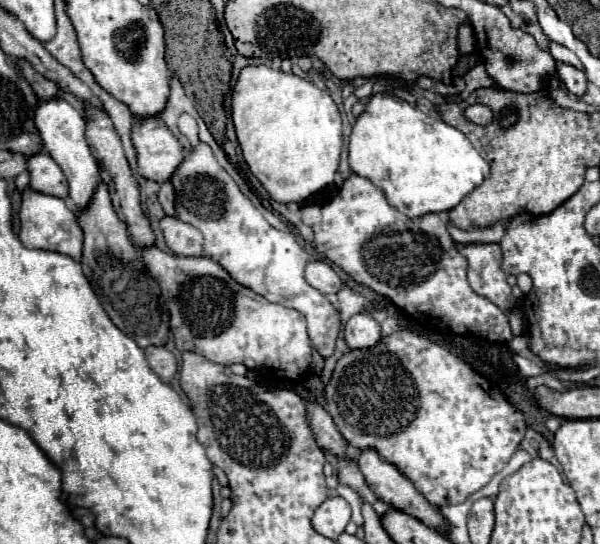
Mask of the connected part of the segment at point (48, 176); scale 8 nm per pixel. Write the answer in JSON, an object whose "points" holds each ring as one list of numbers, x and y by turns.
{"points":[[40,152,28,158,28,172,30,172,30,186,34,190,56,196,56,198,68,196,66,176,46,152]]}

